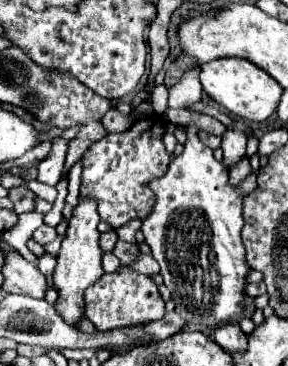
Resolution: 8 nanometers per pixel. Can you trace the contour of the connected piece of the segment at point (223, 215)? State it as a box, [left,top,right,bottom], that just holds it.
[141,126,255,334]

